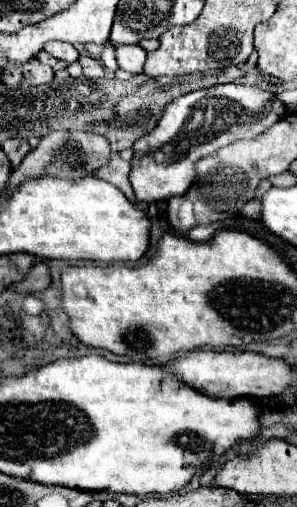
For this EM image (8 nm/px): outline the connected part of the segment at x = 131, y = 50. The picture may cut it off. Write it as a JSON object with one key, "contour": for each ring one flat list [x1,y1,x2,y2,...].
{"contour":[[115,45,115,57,121,69,131,71,131,73,143,73,143,61,145,61,145,51,139,45]]}

